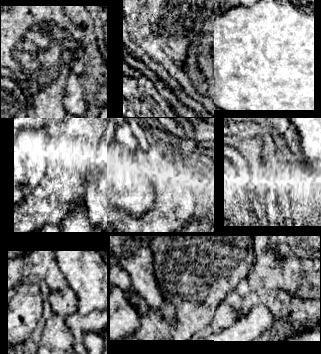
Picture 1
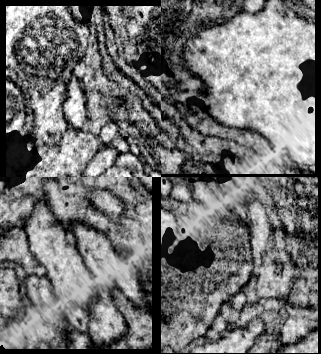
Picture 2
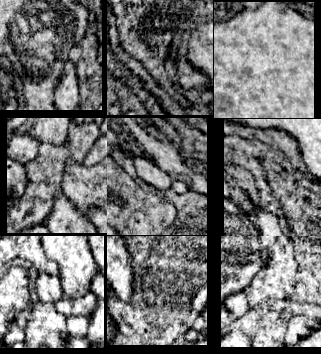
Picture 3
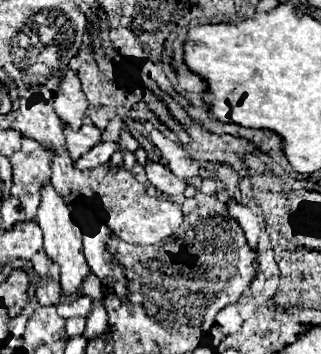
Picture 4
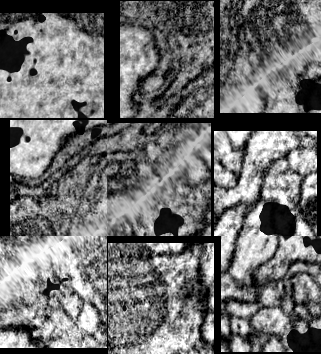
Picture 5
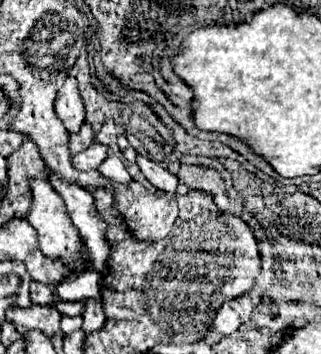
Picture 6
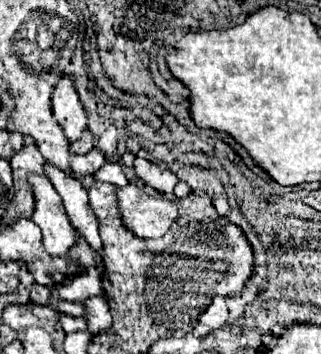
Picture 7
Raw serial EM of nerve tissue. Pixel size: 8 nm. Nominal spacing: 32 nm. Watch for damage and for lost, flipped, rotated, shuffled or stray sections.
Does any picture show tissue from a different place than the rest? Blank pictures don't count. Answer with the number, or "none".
none

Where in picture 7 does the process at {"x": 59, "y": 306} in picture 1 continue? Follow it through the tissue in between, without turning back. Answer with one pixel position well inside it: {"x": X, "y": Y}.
{"x": 40, "y": 294}

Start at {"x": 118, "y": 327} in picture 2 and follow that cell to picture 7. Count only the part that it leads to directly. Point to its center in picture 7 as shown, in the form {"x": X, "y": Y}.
{"x": 99, "y": 316}

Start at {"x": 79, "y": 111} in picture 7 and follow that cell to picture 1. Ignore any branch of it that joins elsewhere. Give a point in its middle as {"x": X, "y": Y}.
{"x": 75, "y": 94}

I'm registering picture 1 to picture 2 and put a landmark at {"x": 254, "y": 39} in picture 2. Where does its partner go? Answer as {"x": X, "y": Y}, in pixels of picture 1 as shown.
{"x": 250, "y": 31}

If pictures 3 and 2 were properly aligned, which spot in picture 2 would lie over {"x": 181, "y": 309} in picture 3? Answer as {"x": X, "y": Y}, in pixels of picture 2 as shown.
{"x": 196, "y": 310}

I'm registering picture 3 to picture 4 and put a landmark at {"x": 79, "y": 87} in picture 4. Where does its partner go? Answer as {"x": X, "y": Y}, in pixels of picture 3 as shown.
{"x": 74, "y": 81}

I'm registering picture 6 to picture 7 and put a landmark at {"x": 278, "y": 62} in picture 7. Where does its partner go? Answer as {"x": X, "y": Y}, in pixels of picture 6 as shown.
{"x": 284, "y": 61}

